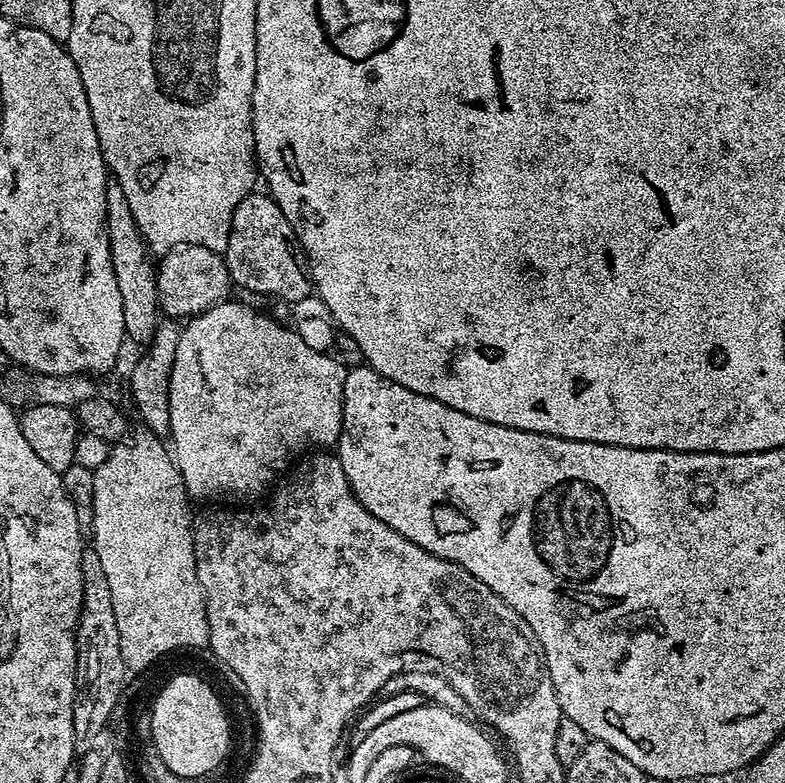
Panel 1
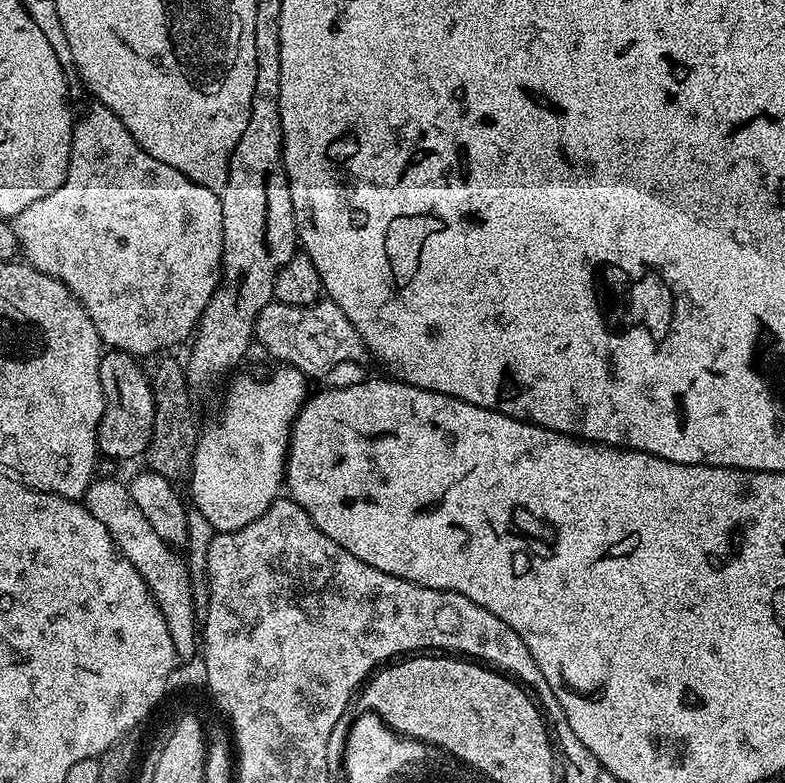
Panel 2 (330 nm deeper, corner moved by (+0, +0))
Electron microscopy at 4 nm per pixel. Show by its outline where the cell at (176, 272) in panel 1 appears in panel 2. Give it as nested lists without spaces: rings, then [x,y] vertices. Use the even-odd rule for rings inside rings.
[[[321,298],[310,306],[290,306],[273,302],[261,310],[256,319],[254,333],[261,344],[281,365],[296,368],[305,377],[324,376],[347,360],[360,360],[366,356],[364,340],[354,330],[350,318],[338,310],[338,306],[327,298]]]

